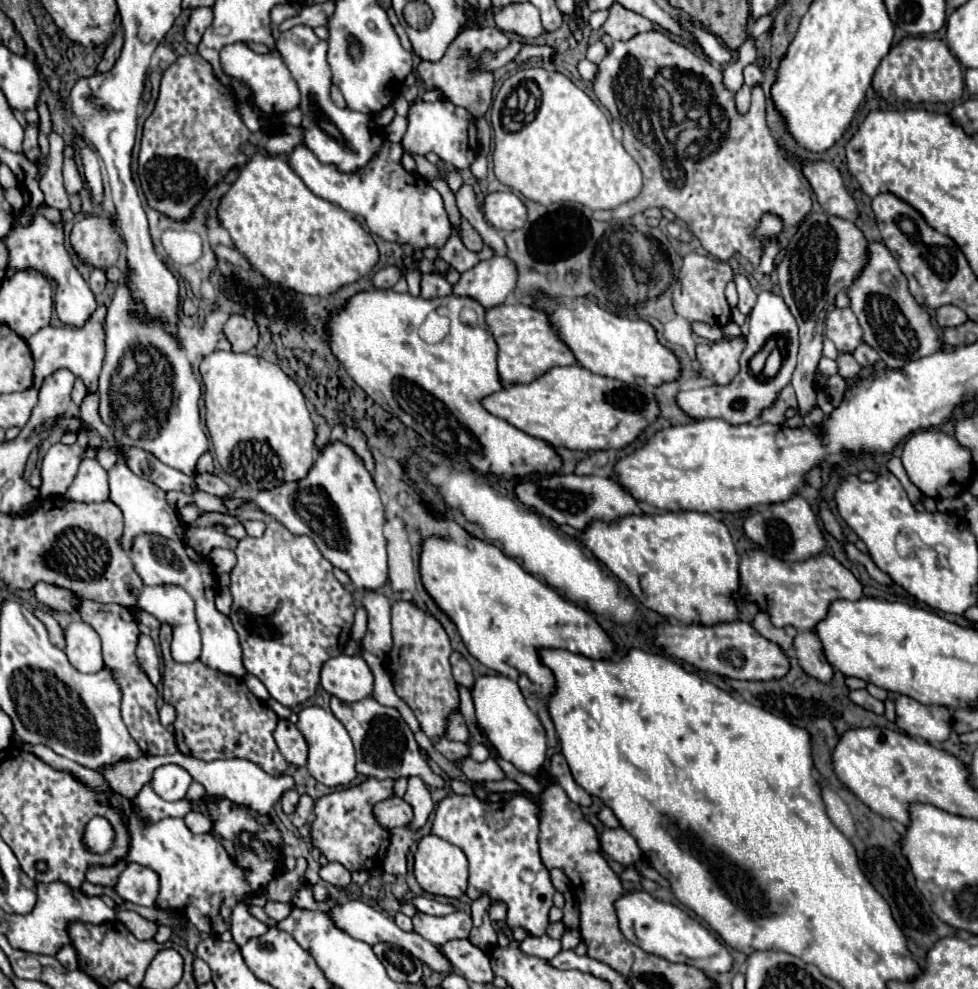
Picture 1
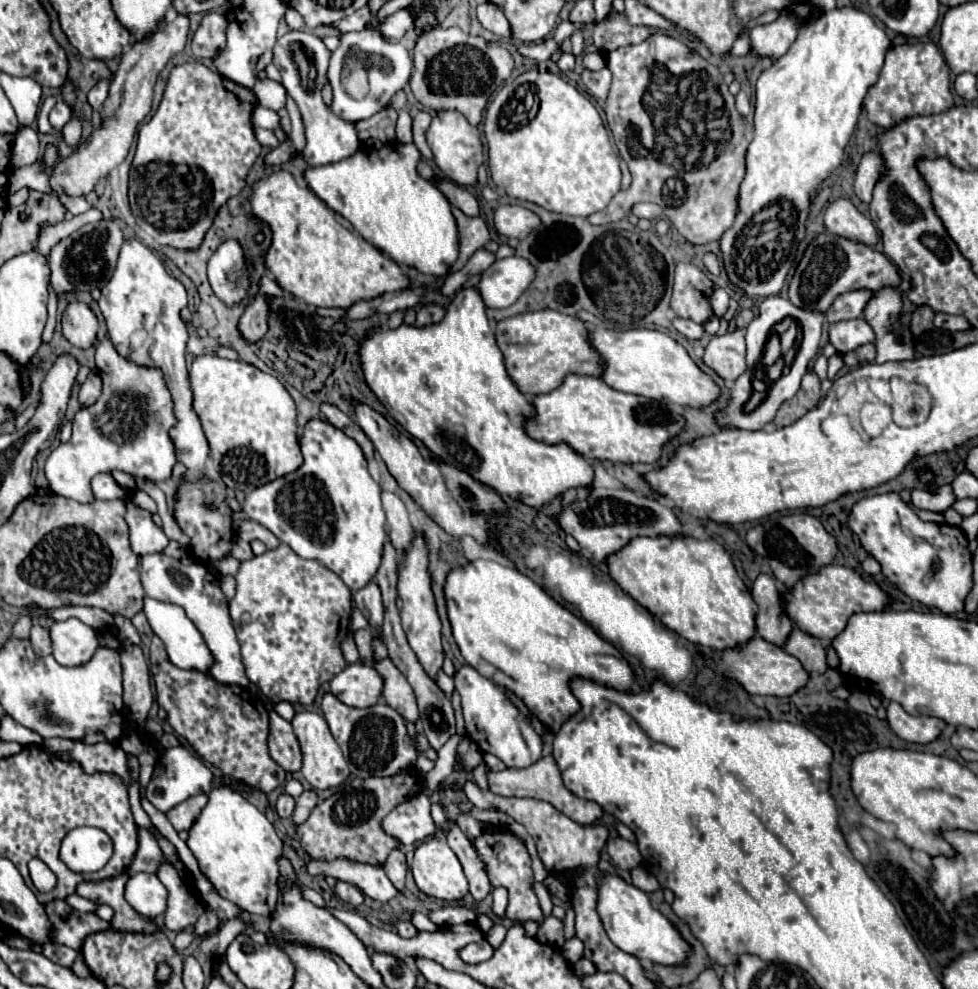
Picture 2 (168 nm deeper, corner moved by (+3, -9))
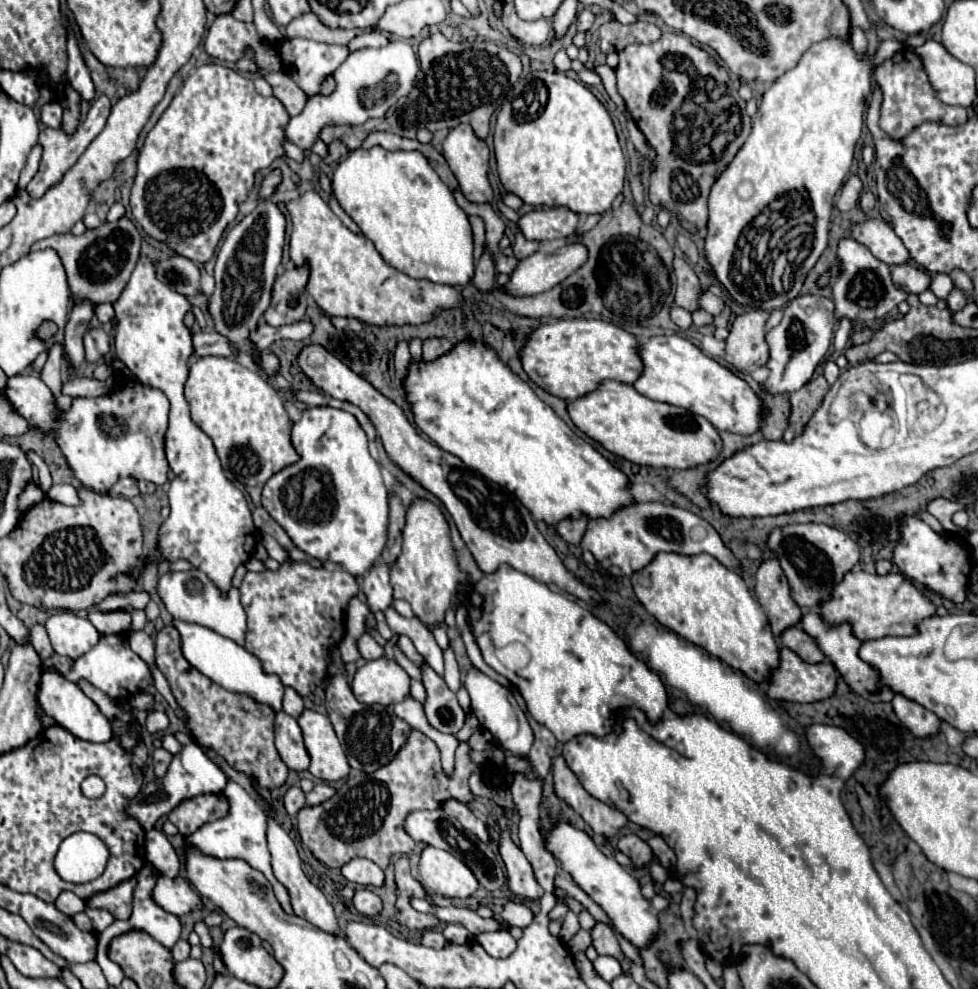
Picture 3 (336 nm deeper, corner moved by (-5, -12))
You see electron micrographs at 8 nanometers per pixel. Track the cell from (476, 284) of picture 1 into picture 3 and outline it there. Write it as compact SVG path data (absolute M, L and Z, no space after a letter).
M569 243L553 253L533 253L519 261L517 269L509 275L503 291L513 297L529 297L553 289L557 283L577 271L587 259L583 245Z

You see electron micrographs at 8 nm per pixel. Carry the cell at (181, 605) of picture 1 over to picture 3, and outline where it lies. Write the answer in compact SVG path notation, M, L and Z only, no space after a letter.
M173 619L173 627L179 631L181 637L181 651L185 659L203 675L219 683L221 687L235 691L235 693L245 693L253 697L255 701L269 705L273 711L281 711L281 701L283 701L283 685L277 675L265 675L261 669L261 663L257 657L253 657L245 647L239 647L235 641L217 635L215 631L203 627L203 625L193 625L181 619Z

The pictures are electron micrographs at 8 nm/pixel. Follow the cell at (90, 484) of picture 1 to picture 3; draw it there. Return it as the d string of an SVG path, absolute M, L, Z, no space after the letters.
M119 479L111 489L109 489L109 495L111 497L125 497L125 499L131 499L131 497L137 497L139 495L139 489L137 489L137 479Z

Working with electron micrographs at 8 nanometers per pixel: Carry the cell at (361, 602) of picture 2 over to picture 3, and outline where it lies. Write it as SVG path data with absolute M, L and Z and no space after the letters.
M375 563L369 573L365 573L361 583L367 595L367 607L371 611L385 611L393 603L393 587L389 583L389 567L385 563Z

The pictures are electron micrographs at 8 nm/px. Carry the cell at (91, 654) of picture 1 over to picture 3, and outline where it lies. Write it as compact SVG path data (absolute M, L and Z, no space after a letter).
M73 611L53 613L47 619L45 629L49 633L55 653L65 655L69 659L85 655L101 639L101 633L91 625L91 621L79 617Z

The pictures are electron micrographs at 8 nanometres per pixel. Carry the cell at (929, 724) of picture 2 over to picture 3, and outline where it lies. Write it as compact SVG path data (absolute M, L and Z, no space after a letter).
M903 695L893 697L893 711L915 737L933 737L941 725L941 719L935 713L927 711L915 701L905 699Z

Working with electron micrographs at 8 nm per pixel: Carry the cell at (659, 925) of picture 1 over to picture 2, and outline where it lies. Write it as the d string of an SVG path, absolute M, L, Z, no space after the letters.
M603 874L599 880L599 894L597 894L597 912L601 916L601 922L605 926L607 936L615 946L619 946L623 952L639 958L639 960L651 960L653 964L683 964L689 954L689 944L679 936L677 928L655 908L651 908L651 902L647 894L633 884L627 884L621 876Z

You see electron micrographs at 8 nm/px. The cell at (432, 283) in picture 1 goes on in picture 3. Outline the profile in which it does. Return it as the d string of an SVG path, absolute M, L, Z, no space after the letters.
M429 337L429 341L423 341L423 357L425 361L437 359L439 355L447 353L451 349L451 343L445 341L445 337Z

